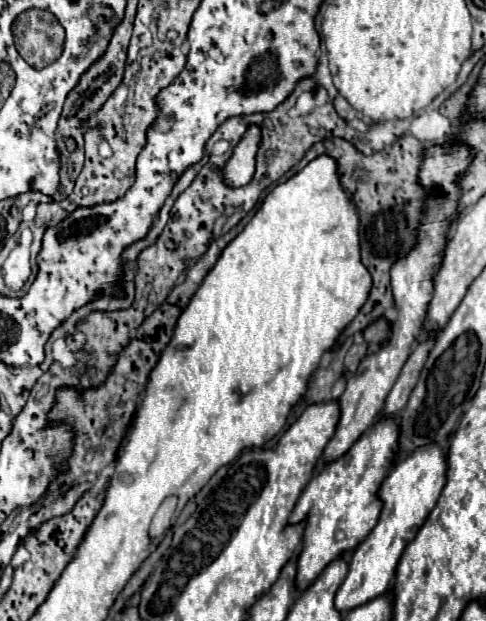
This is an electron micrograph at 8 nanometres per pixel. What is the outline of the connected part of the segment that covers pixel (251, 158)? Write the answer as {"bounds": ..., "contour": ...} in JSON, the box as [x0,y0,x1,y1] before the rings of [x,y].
{"bounds":[224,124,262,186],"contour":[[[250,124],[242,140],[236,144],[234,154],[224,166],[224,180],[230,186],[246,186],[254,178],[256,170],[256,152],[262,140],[258,124]]]}

